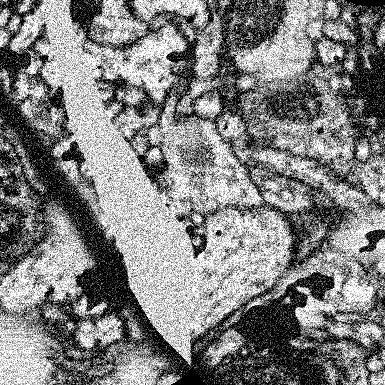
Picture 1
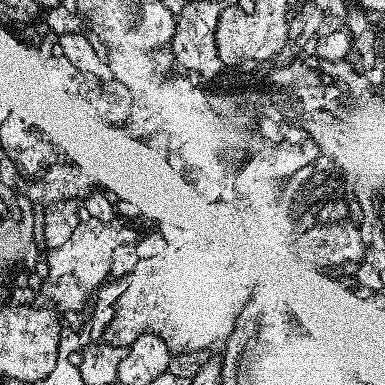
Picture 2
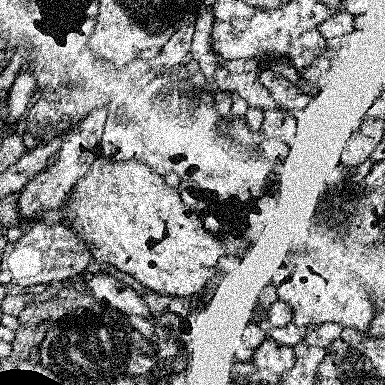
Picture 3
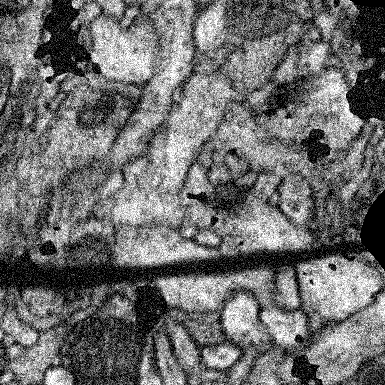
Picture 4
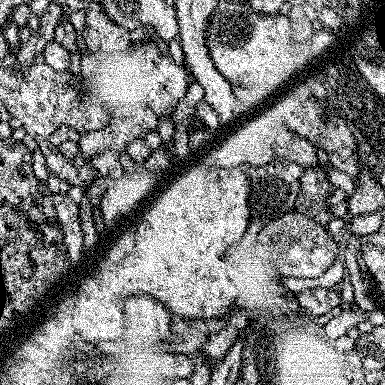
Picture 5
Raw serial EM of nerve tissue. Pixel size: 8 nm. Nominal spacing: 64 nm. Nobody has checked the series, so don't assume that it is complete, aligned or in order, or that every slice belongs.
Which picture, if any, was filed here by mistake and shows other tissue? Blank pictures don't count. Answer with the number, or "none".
none

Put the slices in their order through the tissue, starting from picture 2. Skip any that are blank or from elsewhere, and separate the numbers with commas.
2, 4, 5, 1, 3

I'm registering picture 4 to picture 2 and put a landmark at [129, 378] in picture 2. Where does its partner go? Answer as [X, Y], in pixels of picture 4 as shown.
[260, 344]

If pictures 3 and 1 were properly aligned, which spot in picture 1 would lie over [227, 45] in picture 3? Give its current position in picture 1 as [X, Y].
[158, 71]

